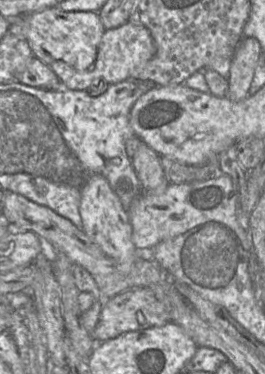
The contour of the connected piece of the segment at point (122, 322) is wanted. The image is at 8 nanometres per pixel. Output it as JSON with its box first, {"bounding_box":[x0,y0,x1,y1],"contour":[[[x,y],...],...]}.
{"bounding_box":[92,287,171,342],"contour":[[[147,287],[127,290],[108,300],[103,307],[92,338],[104,342],[124,333],[163,326],[171,322],[166,306]]]}

